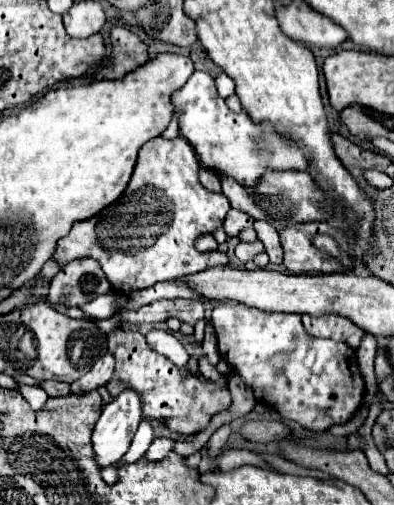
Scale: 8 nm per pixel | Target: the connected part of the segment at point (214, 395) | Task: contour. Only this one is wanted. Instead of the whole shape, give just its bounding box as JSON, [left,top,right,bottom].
[106,329,230,435]

